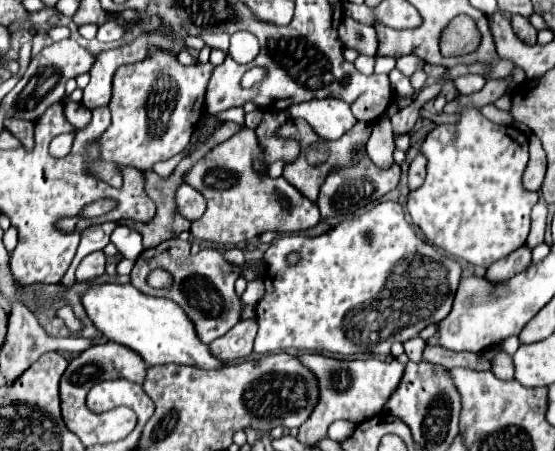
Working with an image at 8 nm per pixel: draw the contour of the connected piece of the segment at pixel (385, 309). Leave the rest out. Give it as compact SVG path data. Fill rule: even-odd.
M381 202L375 208L363 212L359 218L339 222L335 228L331 228L329 232L325 232L321 236L313 236L313 238L307 238L307 236L277 236L265 252L265 264L267 264L267 272L263 276L265 296L255 306L255 316L257 316L257 324L259 324L259 332L257 332L257 338L255 338L255 352L257 354L271 354L295 349L312 354L313 350L319 350L317 353L330 354L389 354L389 348L391 348L393 342L407 342L409 338L419 336L419 332L425 326L441 322L451 312L451 302L453 302L457 284L461 280L459 262L451 256L445 256L441 250L437 250L435 246L429 246L423 238L419 238L415 234L413 226L405 220L405 212L403 212L401 204L397 204L397 202ZM291 252L299 254L297 264L291 264L287 260L287 256ZM405 256L415 256L415 268L395 268L399 264L399 260L403 260Z

